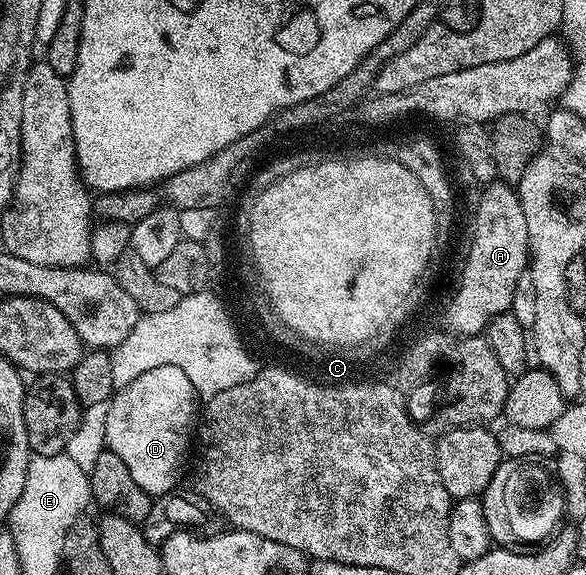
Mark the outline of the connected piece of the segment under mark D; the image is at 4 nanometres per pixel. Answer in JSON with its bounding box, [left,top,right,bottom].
[102,366,200,496]

